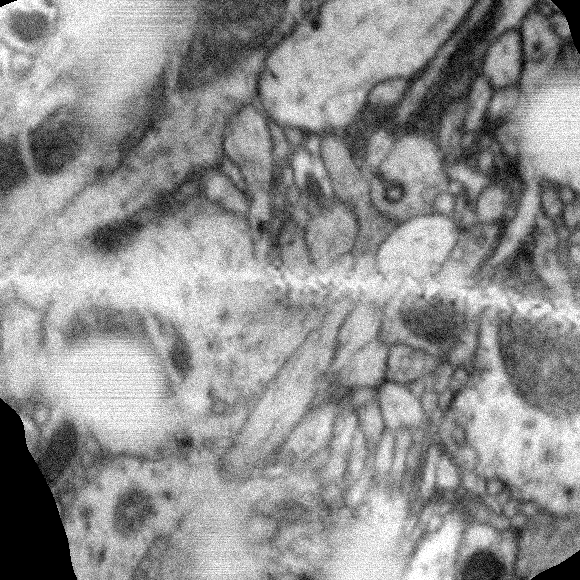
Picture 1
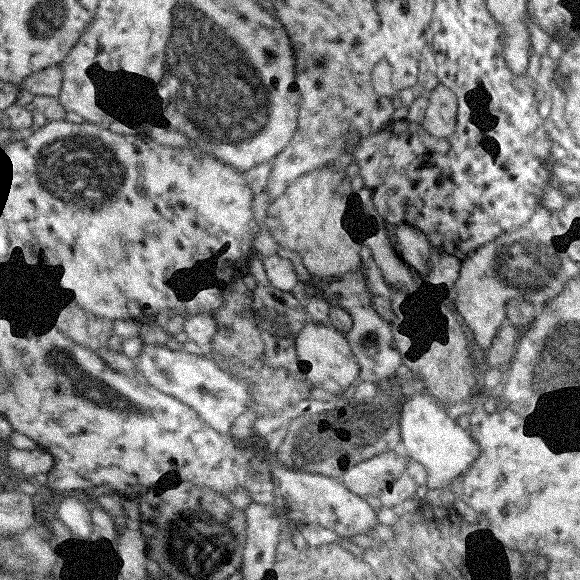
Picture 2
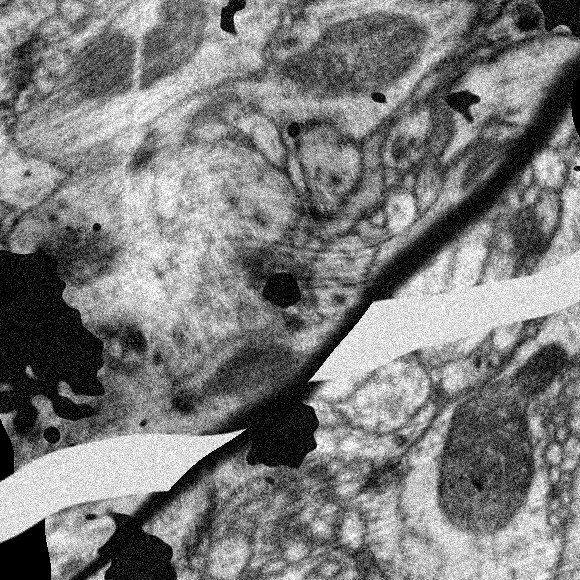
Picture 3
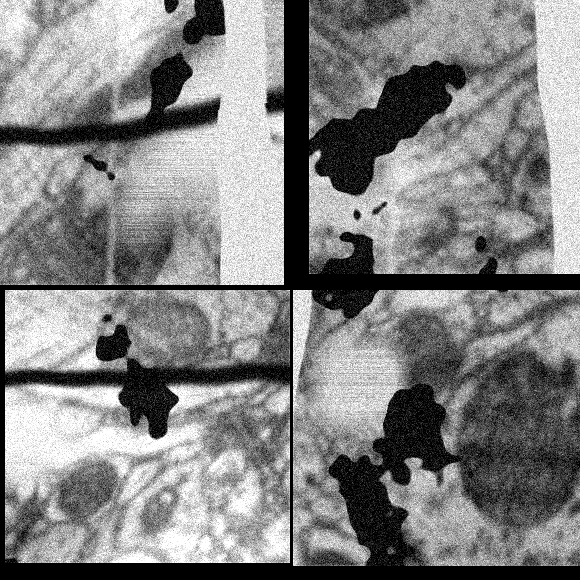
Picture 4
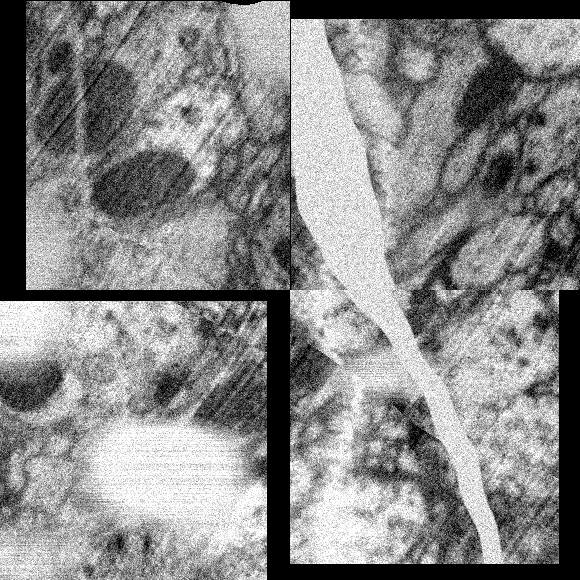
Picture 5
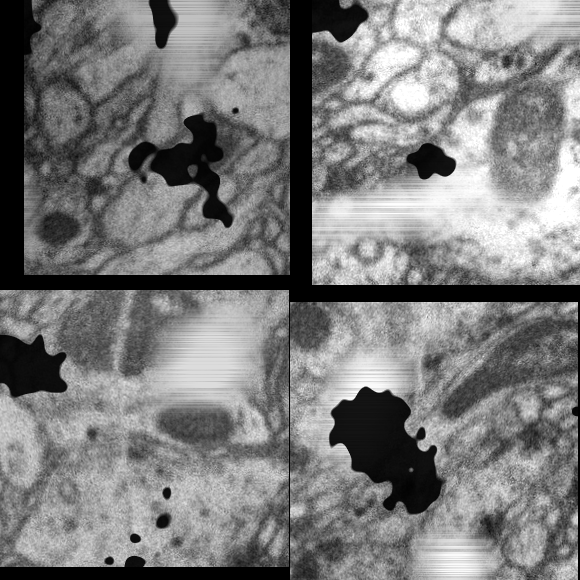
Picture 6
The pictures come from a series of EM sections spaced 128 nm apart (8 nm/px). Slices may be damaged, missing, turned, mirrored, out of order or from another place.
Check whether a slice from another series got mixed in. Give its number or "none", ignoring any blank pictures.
2

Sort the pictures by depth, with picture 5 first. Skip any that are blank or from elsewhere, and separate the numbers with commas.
5, 6, 3, 1, 4

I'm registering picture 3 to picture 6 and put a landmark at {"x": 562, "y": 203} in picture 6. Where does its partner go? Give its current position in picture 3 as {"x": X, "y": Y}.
{"x": 515, "y": 513}

